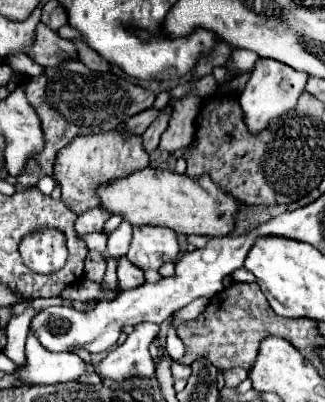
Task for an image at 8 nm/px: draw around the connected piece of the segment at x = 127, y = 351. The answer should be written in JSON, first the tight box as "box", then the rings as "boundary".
{"box":[92,322,160,386],"boundary":[[[142,322],[134,328],[132,334],[128,334],[126,342],[112,352],[98,364],[92,364],[94,372],[102,378],[110,378],[114,384],[122,386],[128,380],[134,378],[152,378],[156,374],[154,360],[148,352],[150,342],[158,334],[160,326],[152,322]]]}

